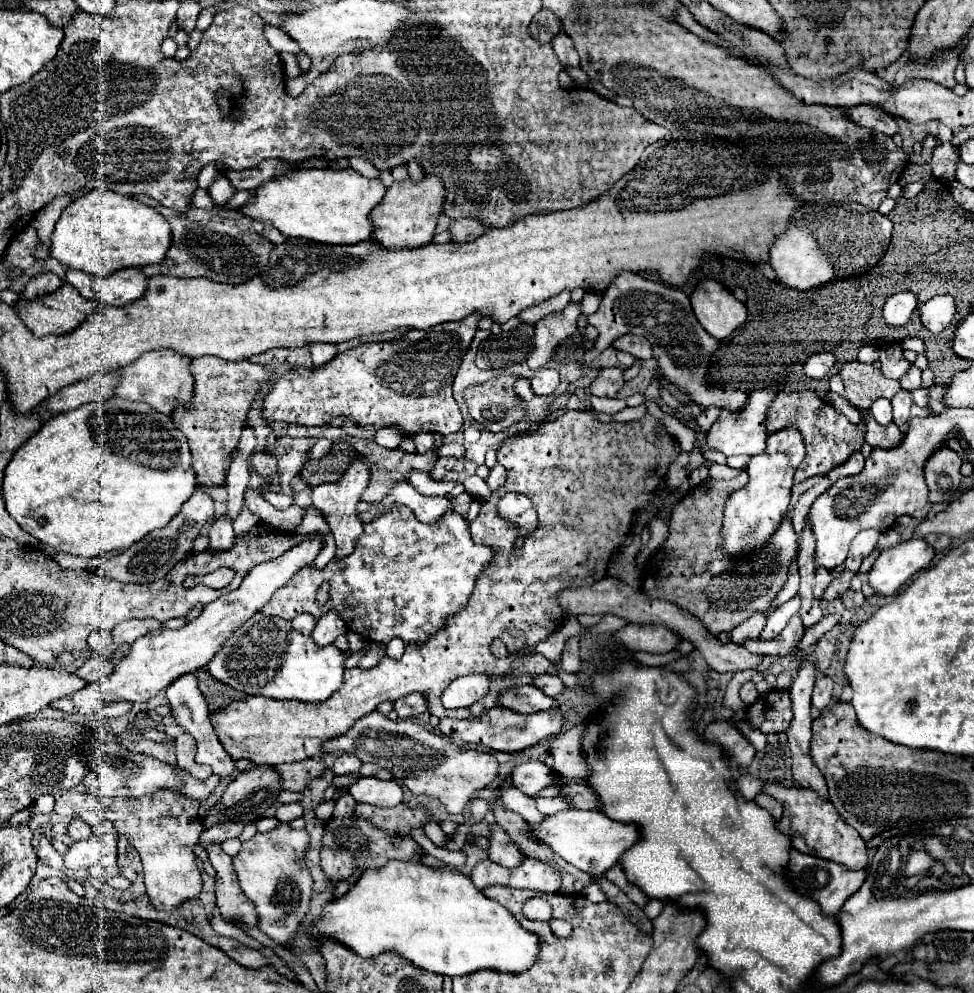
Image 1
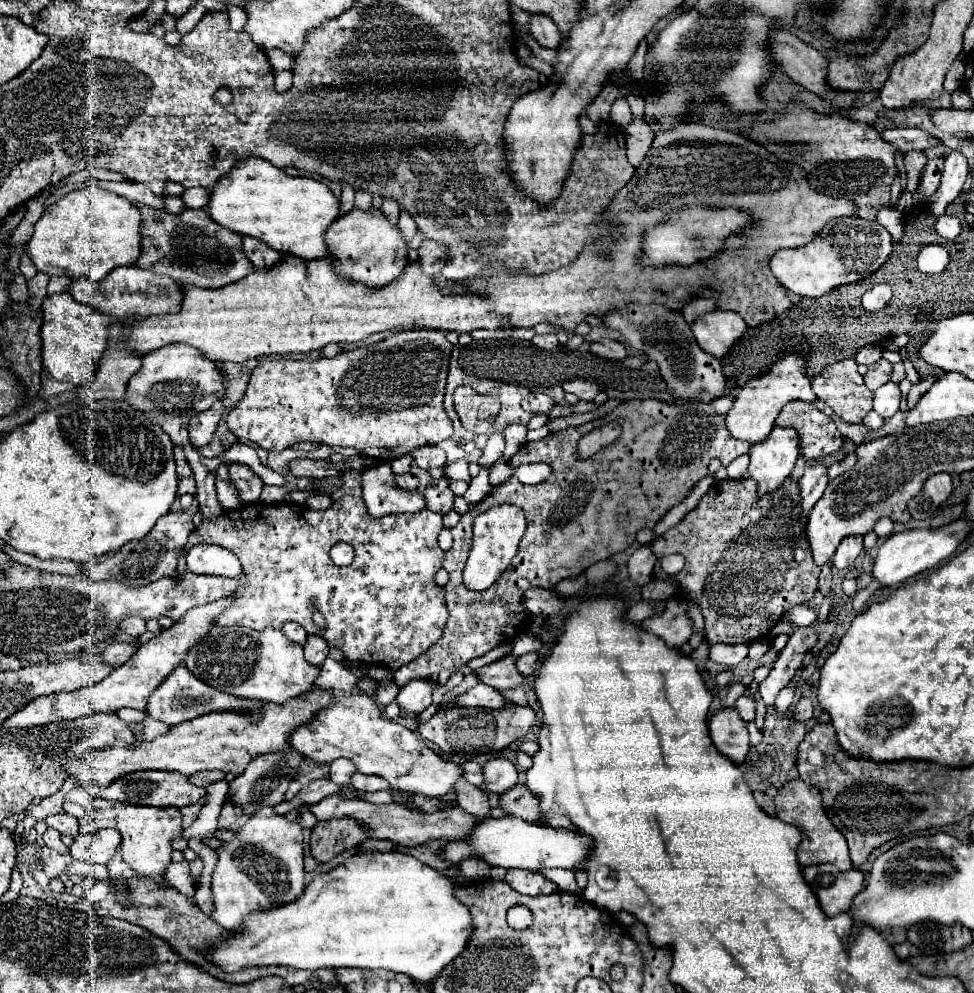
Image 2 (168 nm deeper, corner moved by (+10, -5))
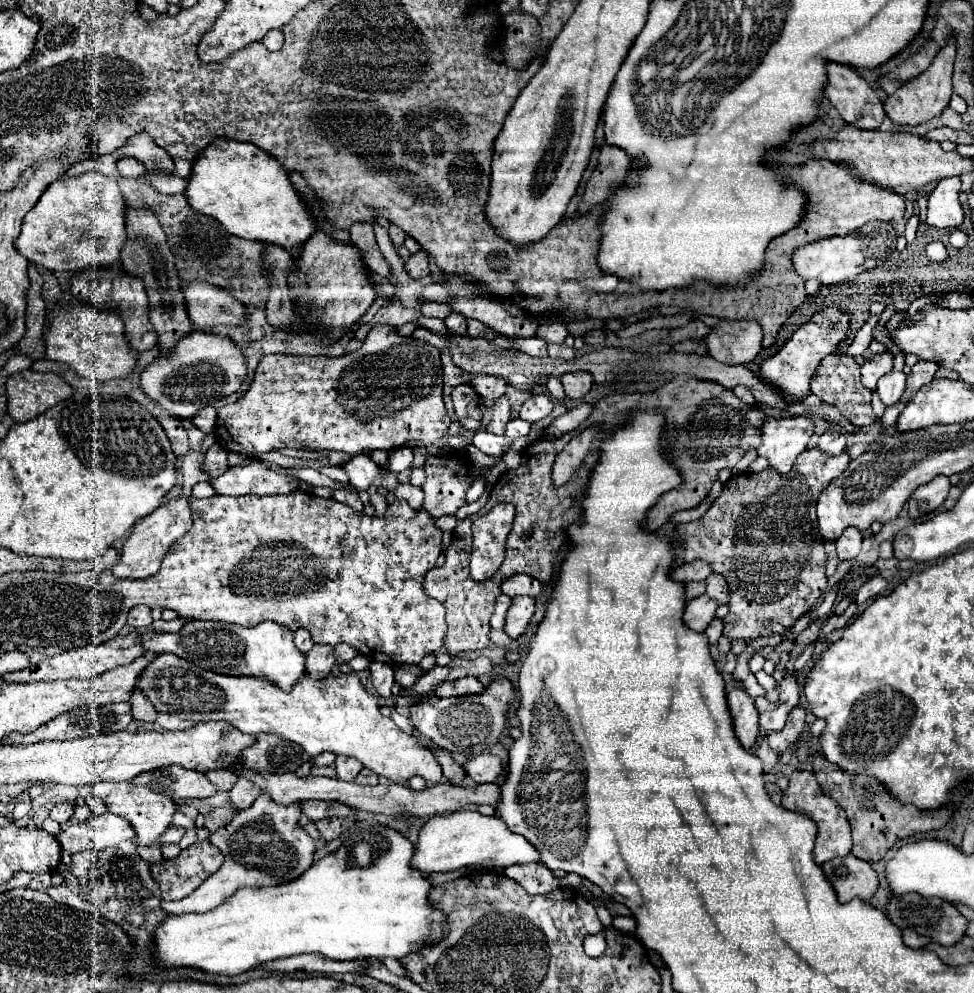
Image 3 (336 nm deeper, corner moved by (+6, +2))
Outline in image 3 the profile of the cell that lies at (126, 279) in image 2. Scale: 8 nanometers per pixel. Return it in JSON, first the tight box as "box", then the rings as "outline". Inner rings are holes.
{"box":[182,282,244,328],"outline":[[[190,282],[182,286],[188,318],[200,328],[238,326],[244,322],[244,304],[230,296],[228,288],[206,282]]]}

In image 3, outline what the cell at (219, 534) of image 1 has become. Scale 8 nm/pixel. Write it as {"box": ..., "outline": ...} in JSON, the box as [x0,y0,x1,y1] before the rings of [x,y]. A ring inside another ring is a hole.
{"box":[140,330,246,420],"outline":[[[200,330],[184,336],[174,350],[160,354],[154,358],[150,366],[140,374],[140,388],[144,394],[158,406],[164,408],[176,420],[192,420],[192,416],[204,408],[212,406],[218,400],[234,394],[246,376],[246,360],[238,346],[230,342],[226,336],[204,334]]]}

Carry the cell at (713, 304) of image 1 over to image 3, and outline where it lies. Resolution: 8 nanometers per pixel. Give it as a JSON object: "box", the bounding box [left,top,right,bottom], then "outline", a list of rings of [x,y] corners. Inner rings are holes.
{"box":[706,320,762,364],"outline":[[[720,320],[706,336],[712,358],[724,364],[748,364],[762,348],[762,328],[754,320]]]}

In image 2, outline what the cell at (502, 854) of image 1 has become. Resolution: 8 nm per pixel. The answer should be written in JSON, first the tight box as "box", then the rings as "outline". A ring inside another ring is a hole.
{"box":[310,795,476,847],"outline":[[[330,795],[330,797],[322,799],[322,803],[316,803],[314,807],[310,807],[310,811],[316,815],[318,821],[330,821],[334,817],[336,819],[352,817],[356,823],[360,823],[368,831],[370,839],[386,839],[386,841],[392,841],[392,843],[402,845],[402,847],[416,847],[416,845],[422,845],[430,839],[442,839],[442,841],[464,839],[476,827],[476,819],[470,817],[460,807],[452,807],[448,811],[424,813],[424,811],[410,809],[406,805],[400,805],[400,803],[374,805],[374,803],[368,803],[362,799],[348,799],[342,795]]]}

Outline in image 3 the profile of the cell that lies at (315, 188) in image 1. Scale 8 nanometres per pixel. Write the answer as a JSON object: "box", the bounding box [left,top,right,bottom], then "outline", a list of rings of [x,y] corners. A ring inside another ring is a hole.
{"box":[186,140,316,250],"outline":[[[214,140],[194,162],[186,198],[194,210],[216,218],[234,236],[276,244],[284,250],[300,250],[316,232],[316,218],[290,182],[288,170],[250,142]]]}

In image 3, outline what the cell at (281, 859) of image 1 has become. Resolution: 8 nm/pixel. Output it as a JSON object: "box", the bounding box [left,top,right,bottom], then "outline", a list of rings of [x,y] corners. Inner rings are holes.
{"box":[162,792,314,914],"outline":[[[262,792],[252,806],[238,812],[226,826],[218,828],[210,836],[210,842],[224,856],[224,864],[220,866],[220,870],[214,872],[206,882],[202,882],[190,896],[176,902],[162,902],[162,908],[170,914],[204,914],[214,910],[218,904],[226,902],[238,888],[266,888],[266,886],[280,886],[284,882],[292,882],[312,866],[312,856],[314,856],[314,840],[304,832],[304,828],[300,828],[298,824],[300,816],[302,816],[300,802],[294,802],[290,806],[278,806],[274,804],[274,800],[270,800],[270,796],[266,796],[266,792]]]}

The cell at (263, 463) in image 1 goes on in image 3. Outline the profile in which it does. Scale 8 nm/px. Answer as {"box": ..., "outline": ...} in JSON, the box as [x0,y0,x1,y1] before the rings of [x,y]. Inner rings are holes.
{"box":[204,442,230,476],"outline":[[[214,442],[210,446],[210,450],[206,452],[206,462],[204,462],[204,468],[210,476],[222,476],[224,472],[230,470],[230,464],[228,464],[228,452],[218,444]]]}

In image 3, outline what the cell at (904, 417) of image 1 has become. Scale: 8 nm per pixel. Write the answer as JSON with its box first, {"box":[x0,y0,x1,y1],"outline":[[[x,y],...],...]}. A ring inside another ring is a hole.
{"box":[876,370,906,406],"outline":[[[892,370],[878,380],[876,392],[878,392],[880,400],[884,402],[884,406],[894,406],[902,398],[904,388],[906,388],[906,374]]]}

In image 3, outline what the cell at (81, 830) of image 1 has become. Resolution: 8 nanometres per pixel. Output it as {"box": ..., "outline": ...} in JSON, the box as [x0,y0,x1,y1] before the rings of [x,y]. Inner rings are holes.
{"box":[50,802,74,824],"outline":[[[64,802],[64,804],[56,804],[56,806],[52,808],[50,818],[56,820],[56,822],[60,822],[60,824],[64,824],[64,822],[68,822],[68,820],[72,818],[72,814],[74,814],[74,804]]]}

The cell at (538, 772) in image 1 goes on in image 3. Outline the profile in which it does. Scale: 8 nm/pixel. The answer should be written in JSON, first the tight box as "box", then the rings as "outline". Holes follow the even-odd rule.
{"box":[464,752,504,784],"outline":[[[482,752],[482,754],[474,756],[474,758],[470,758],[468,764],[464,766],[464,770],[478,784],[482,784],[482,782],[496,782],[502,776],[502,772],[504,772],[504,764],[502,764],[500,756]]]}

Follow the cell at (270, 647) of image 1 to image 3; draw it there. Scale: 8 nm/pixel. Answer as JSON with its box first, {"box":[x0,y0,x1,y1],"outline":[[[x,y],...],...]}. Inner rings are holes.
{"box":[140,620,306,690],"outline":[[[194,620],[176,634],[156,634],[152,630],[140,634],[142,648],[154,652],[172,652],[204,670],[226,676],[254,676],[272,682],[282,690],[292,690],[306,674],[306,656],[294,646],[294,634],[274,622],[260,622],[254,628],[244,628],[226,622]]]}

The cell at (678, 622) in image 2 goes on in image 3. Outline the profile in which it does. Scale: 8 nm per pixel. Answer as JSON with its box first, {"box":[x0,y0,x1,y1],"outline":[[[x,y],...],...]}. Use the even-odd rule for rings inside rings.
{"box":[684,594,718,632],"outline":[[[706,594],[698,596],[694,600],[688,600],[684,606],[684,624],[694,632],[704,632],[704,628],[714,618],[716,606],[718,604],[712,598],[708,598]]]}

